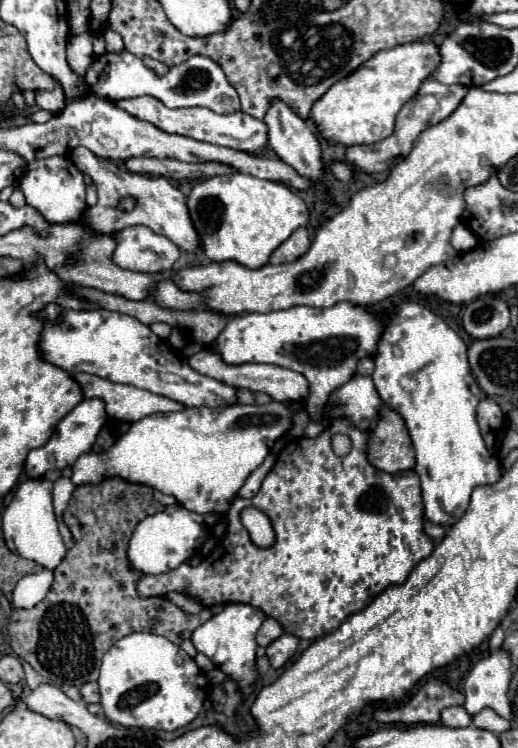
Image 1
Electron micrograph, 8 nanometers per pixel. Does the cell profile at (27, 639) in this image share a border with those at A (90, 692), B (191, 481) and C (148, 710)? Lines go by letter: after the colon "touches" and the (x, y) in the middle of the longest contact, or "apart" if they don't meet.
A: touches (87, 681)
B: touches (121, 479)
C: touches (128, 635)

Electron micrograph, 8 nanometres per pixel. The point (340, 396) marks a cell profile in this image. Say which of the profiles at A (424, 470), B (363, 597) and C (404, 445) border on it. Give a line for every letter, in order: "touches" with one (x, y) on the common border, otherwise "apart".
A: touches (377, 390)
B: touches (351, 423)
C: touches (376, 419)

